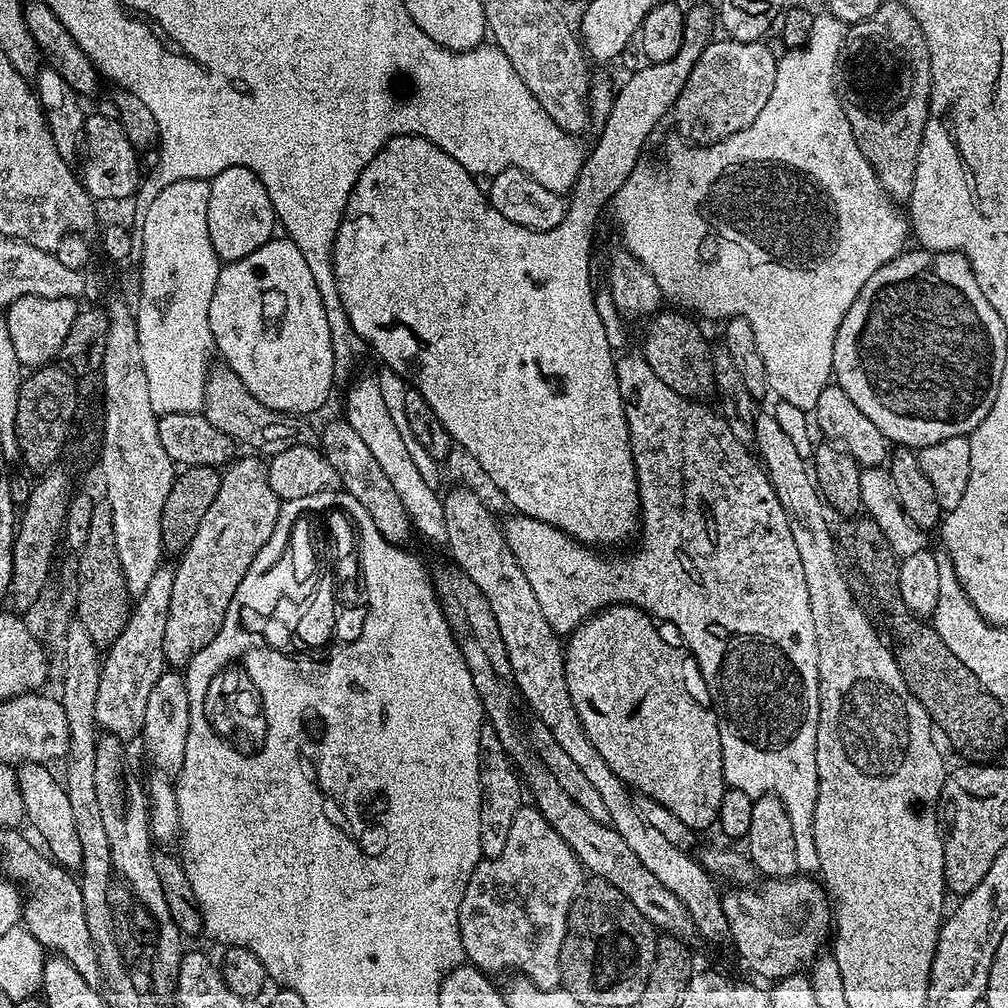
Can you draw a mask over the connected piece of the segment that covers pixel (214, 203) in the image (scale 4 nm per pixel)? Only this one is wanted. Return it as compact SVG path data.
M230 166L222 170L222 174L212 177L206 222L210 230L210 246L214 246L214 254L224 264L254 254L254 250L273 239L272 227L275 229L278 224L266 186L262 186L260 177L246 166Z

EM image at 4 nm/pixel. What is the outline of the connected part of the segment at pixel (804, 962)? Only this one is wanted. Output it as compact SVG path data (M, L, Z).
M808 874L768 878L764 885L740 886L723 893L722 910L726 914L730 944L736 947L745 966L765 976L768 982L807 969L821 955L820 947L829 943L834 928L832 906L823 883L815 884L812 880L815 879Z

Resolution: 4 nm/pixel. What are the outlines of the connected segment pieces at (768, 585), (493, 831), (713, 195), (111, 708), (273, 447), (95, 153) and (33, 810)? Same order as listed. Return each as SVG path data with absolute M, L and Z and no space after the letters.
M643 355L620 356L616 362L618 390L622 394L624 413L630 434L632 457L638 478L640 491L640 545L625 556L603 556L603 551L568 536L562 530L550 526L546 522L538 522L529 516L512 514L508 521L503 521L504 537L518 562L522 566L522 574L526 574L526 582L530 582L530 590L534 590L534 598L542 606L542 618L550 622L557 636L564 638L572 633L578 625L583 624L589 616L611 604L632 604L641 608L657 621L669 620L680 631L682 639L688 643L687 651L698 662L702 678L708 687L712 699L712 708L718 718L718 734L722 742L722 758L724 759L724 783L728 788L742 790L759 796L777 796L788 807L790 826L794 826L794 846L802 848L804 840L804 818L808 825L814 826L814 804L818 802L818 766L816 765L816 739L818 738L818 710L820 695L818 694L818 642L814 638L814 618L810 618L810 594L806 594L806 573L802 570L802 562L794 538L790 534L790 522L786 522L786 514L778 502L778 494L774 494L774 486L768 481L768 473L764 471L759 459L750 451L749 445L738 442L725 422L724 417L703 408L703 403L675 392L650 366Z
M485 722L480 727L478 734L478 746L480 753L478 754L478 770L480 771L480 817L478 818L478 834L480 835L480 854L481 857L497 856L502 854L502 849L506 846L506 838L510 835L510 822L514 822L514 814L518 814L518 810L522 806L520 800L520 788L522 792L522 780L518 775L517 769L508 758L507 752L504 751L502 742L498 742L498 730L494 730L491 722Z
M814 15L814 30L804 47L790 48L788 56L777 63L774 90L752 125L714 144L670 149L664 160L664 172L651 168L647 162L637 164L630 178L626 178L622 190L618 190L614 197L616 220L620 223L620 236L624 239L621 240L623 247L634 254L634 258L638 258L638 262L646 266L646 270L650 270L661 293L676 303L673 305L691 310L697 317L709 316L712 320L720 320L719 322L727 321L733 316L746 318L746 322L754 326L754 338L758 342L762 362L766 362L771 395L781 396L792 408L808 410L815 409L818 394L822 394L822 390L833 379L834 338L838 334L838 326L842 326L842 318L846 318L846 310L854 306L854 298L858 298L862 286L870 282L870 274L874 274L874 270L886 266L886 262L905 251L907 244L904 243L910 240L909 217L901 209L900 213L896 209L899 207L894 206L894 202L882 190L876 172L870 162L866 162L866 154L862 154L850 130L850 122L846 122L844 108L836 96L836 54L844 45L846 26L834 15L823 15Z
M172 566L154 570L146 590L142 590L129 611L128 625L113 644L107 645L100 665L98 702L94 702L96 722L107 735L119 736L124 742L143 733L150 690L154 690L154 682L158 682L166 670L162 638L166 638L166 622L170 619L170 594L174 590L175 573Z
M218 364L209 371L206 390L203 391L202 415L212 426L222 430L235 443L250 446L251 451L266 458L277 456L284 449L313 441L314 430L305 421L289 413L276 412L262 405L248 390L240 378L225 364Z
M86 115L78 175L81 184L84 185L84 189L88 191L93 201L124 200L127 196L137 195L142 183L142 175L140 176L140 160L136 156L139 156L138 150L132 145L130 138L126 138L126 130L122 130L115 115Z
M21 764L16 768L18 786L22 790L22 806L27 823L48 843L46 852L53 861L69 870L82 866L82 845L78 829L74 826L74 813L70 807L68 791L59 779L52 777L51 767L44 764Z

